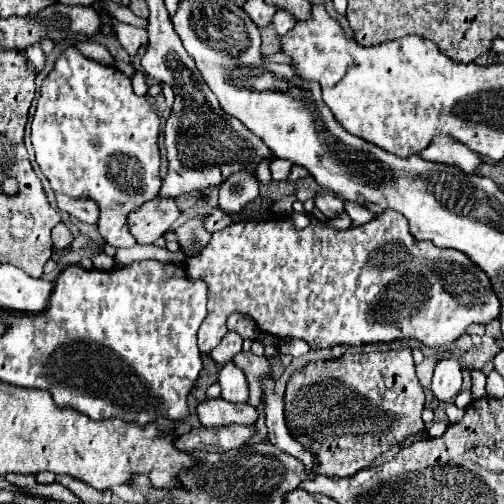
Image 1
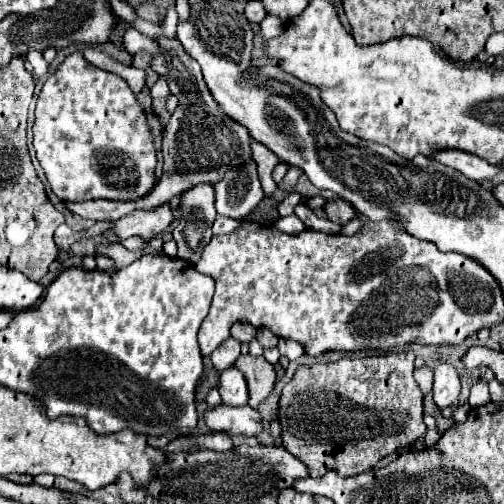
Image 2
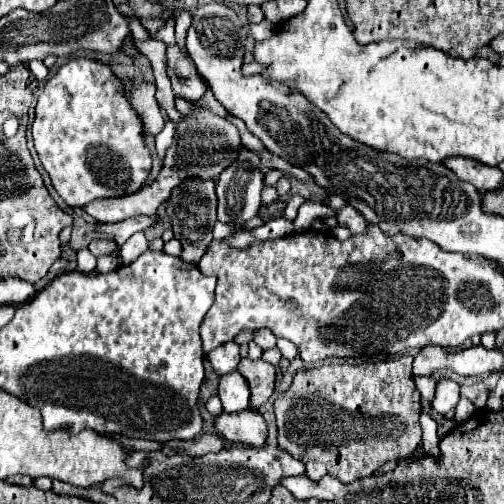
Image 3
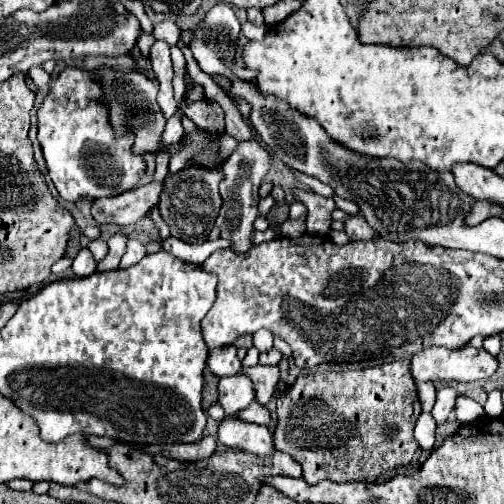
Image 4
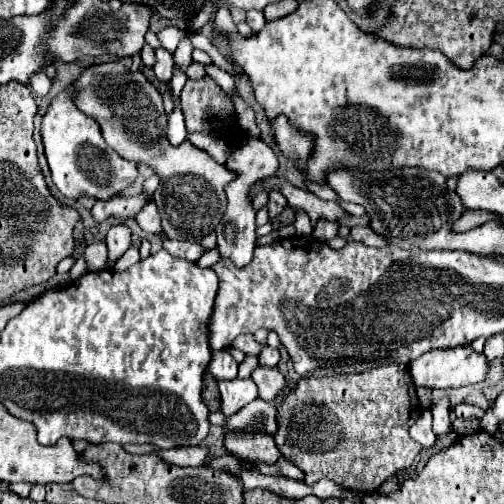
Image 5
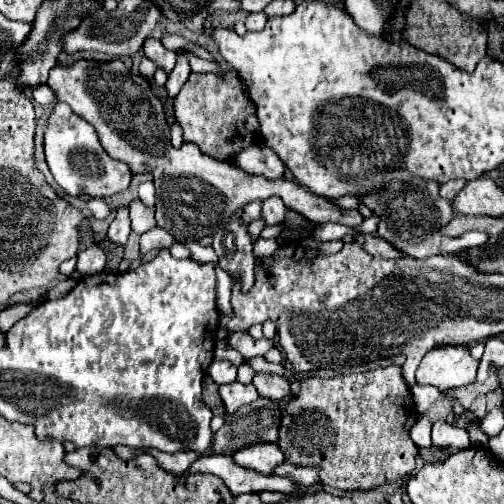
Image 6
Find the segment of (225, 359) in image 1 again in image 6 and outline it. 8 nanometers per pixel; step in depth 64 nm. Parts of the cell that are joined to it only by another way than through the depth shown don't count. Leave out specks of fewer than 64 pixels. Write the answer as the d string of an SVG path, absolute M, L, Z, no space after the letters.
M214 360L208 368L208 374L214 378L216 384L228 384L236 380L236 366L228 360Z

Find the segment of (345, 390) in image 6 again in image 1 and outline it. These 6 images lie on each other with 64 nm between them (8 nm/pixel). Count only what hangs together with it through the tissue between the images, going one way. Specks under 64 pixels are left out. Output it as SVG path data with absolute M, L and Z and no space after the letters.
M410 348L368 352L368 354L344 354L332 360L316 360L294 372L288 380L286 394L286 422L300 444L314 450L320 458L318 474L324 476L352 476L362 468L368 468L380 454L392 446L402 444L406 436L424 430L424 390L414 372L414 360Z

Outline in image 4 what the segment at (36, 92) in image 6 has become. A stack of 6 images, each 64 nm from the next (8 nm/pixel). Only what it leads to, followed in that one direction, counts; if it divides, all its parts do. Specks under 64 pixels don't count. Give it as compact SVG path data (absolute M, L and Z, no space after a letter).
M36 66L32 72L28 72L28 76L32 78L32 82L40 88L40 86L46 86L50 82L50 74L42 68L42 66Z

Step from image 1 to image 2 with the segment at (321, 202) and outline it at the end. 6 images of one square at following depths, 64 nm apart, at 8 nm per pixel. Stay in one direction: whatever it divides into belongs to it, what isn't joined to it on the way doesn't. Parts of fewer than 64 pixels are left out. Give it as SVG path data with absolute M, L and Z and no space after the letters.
M340 198L328 200L328 202L324 204L324 212L326 212L328 220L338 222L338 224L350 222L350 220L354 218L354 214L356 214L356 210L354 210L348 202L344 202L344 200L340 200Z

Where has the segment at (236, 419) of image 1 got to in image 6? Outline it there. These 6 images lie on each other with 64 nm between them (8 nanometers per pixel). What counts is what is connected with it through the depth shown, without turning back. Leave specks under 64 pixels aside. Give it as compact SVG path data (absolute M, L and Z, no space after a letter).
M252 444L252 448L240 448L240 452L232 452L236 464L244 468L252 468L260 474L272 474L272 470L284 462L284 454L276 444Z

